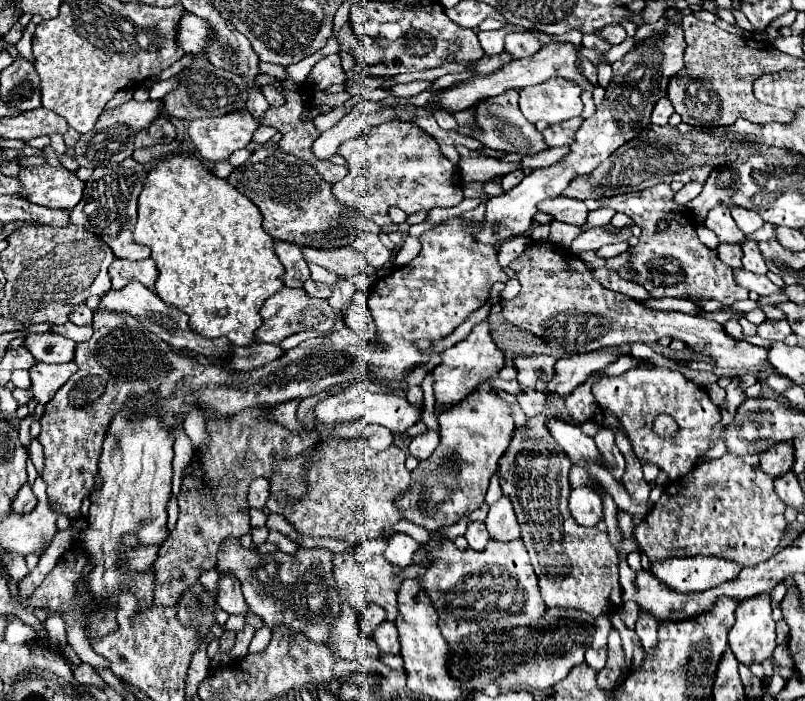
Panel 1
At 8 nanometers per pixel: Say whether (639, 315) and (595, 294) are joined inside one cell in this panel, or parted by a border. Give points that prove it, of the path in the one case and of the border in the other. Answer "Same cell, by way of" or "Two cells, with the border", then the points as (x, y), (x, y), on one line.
Same cell, by way of (636, 318), (609, 314)

